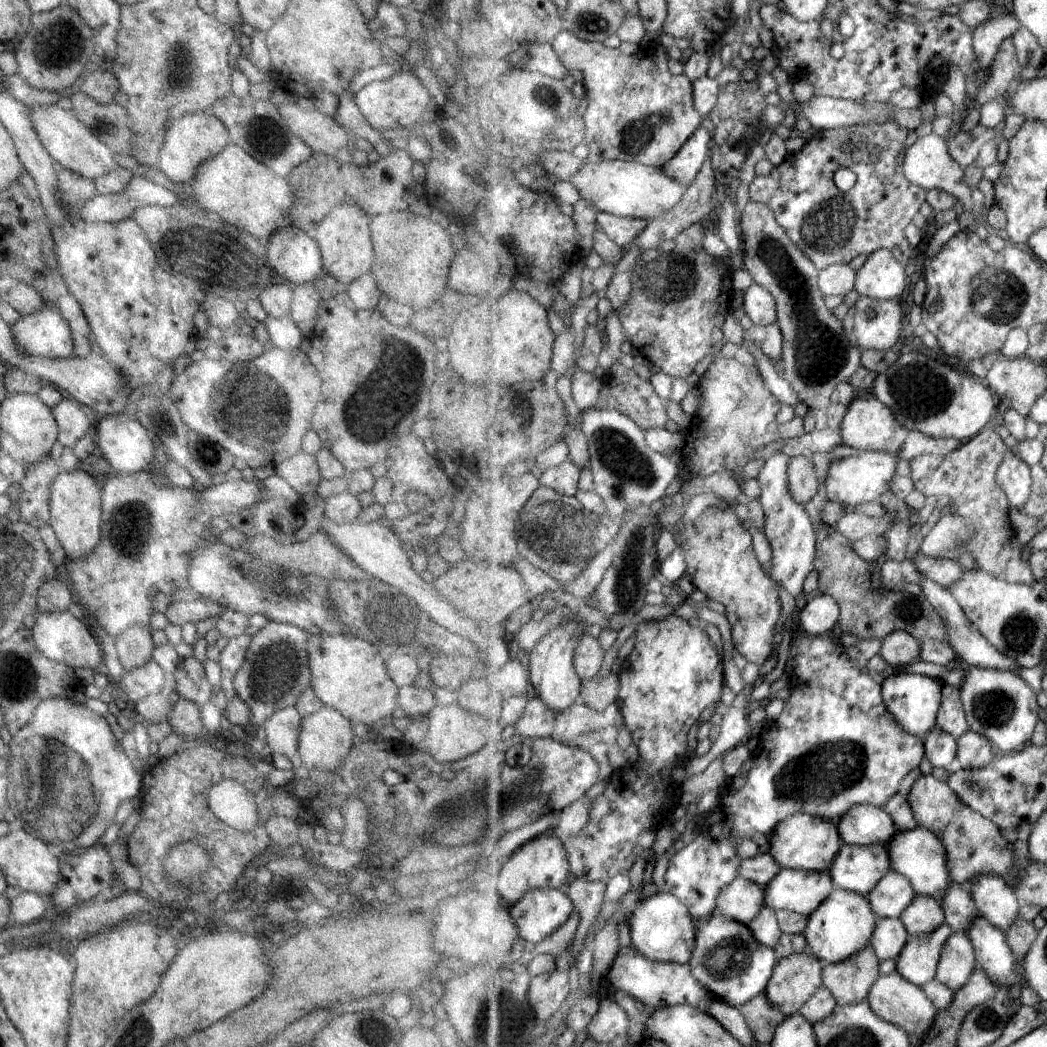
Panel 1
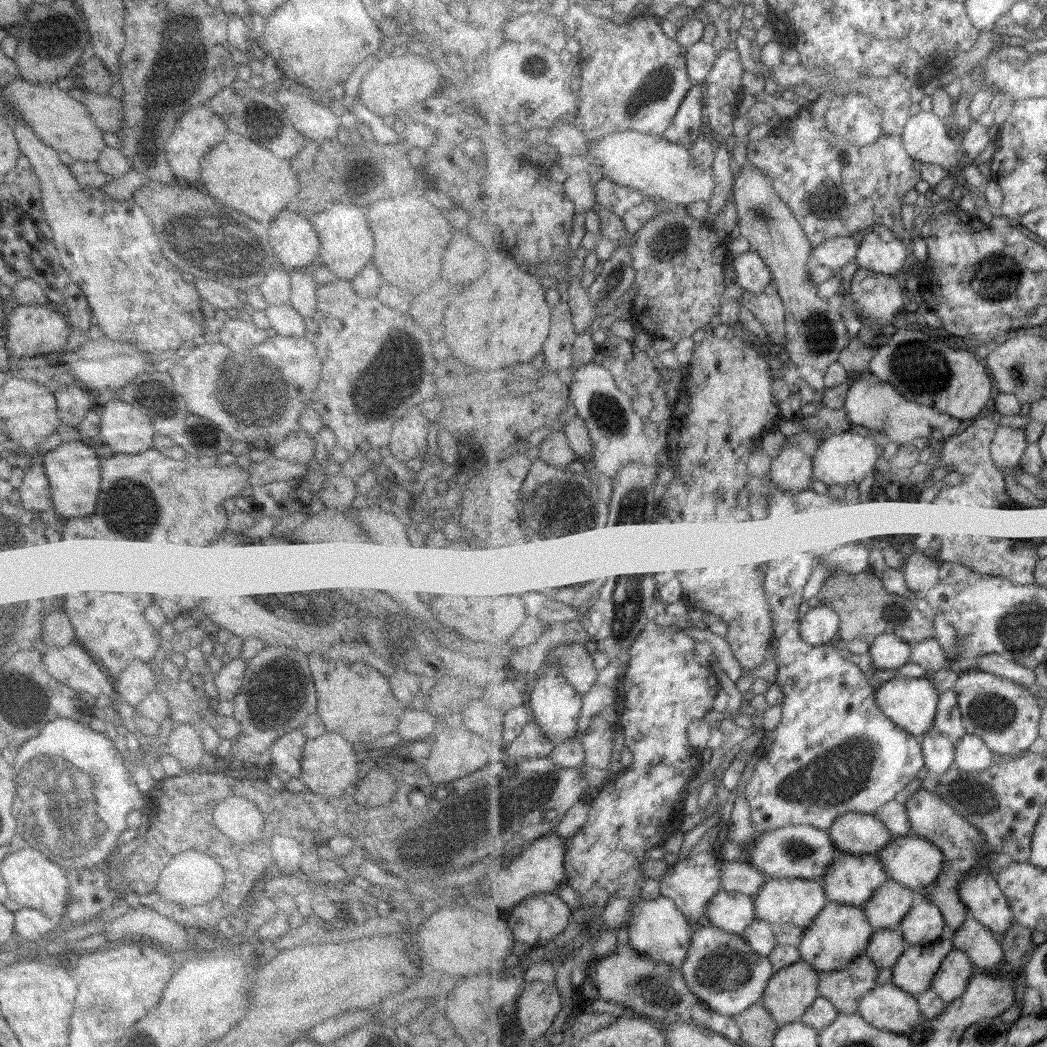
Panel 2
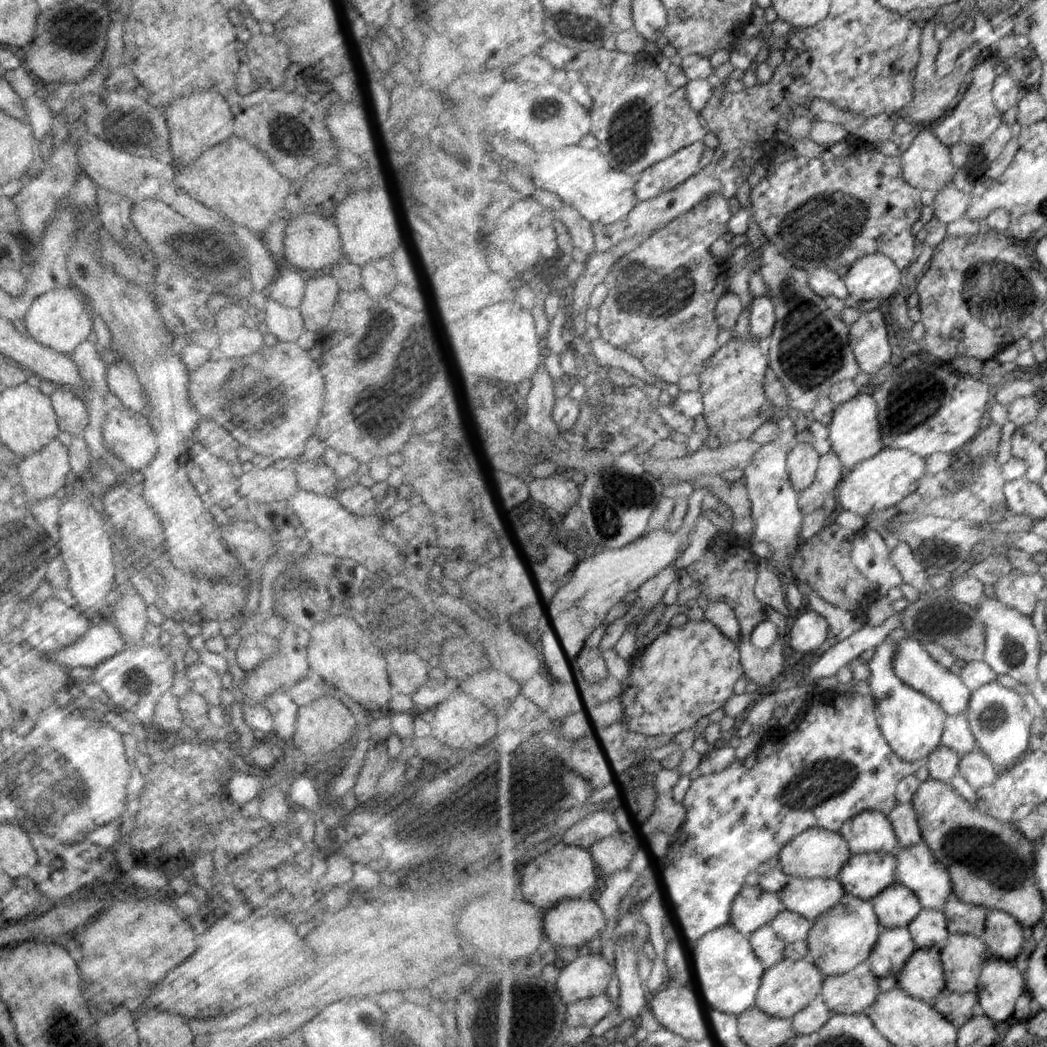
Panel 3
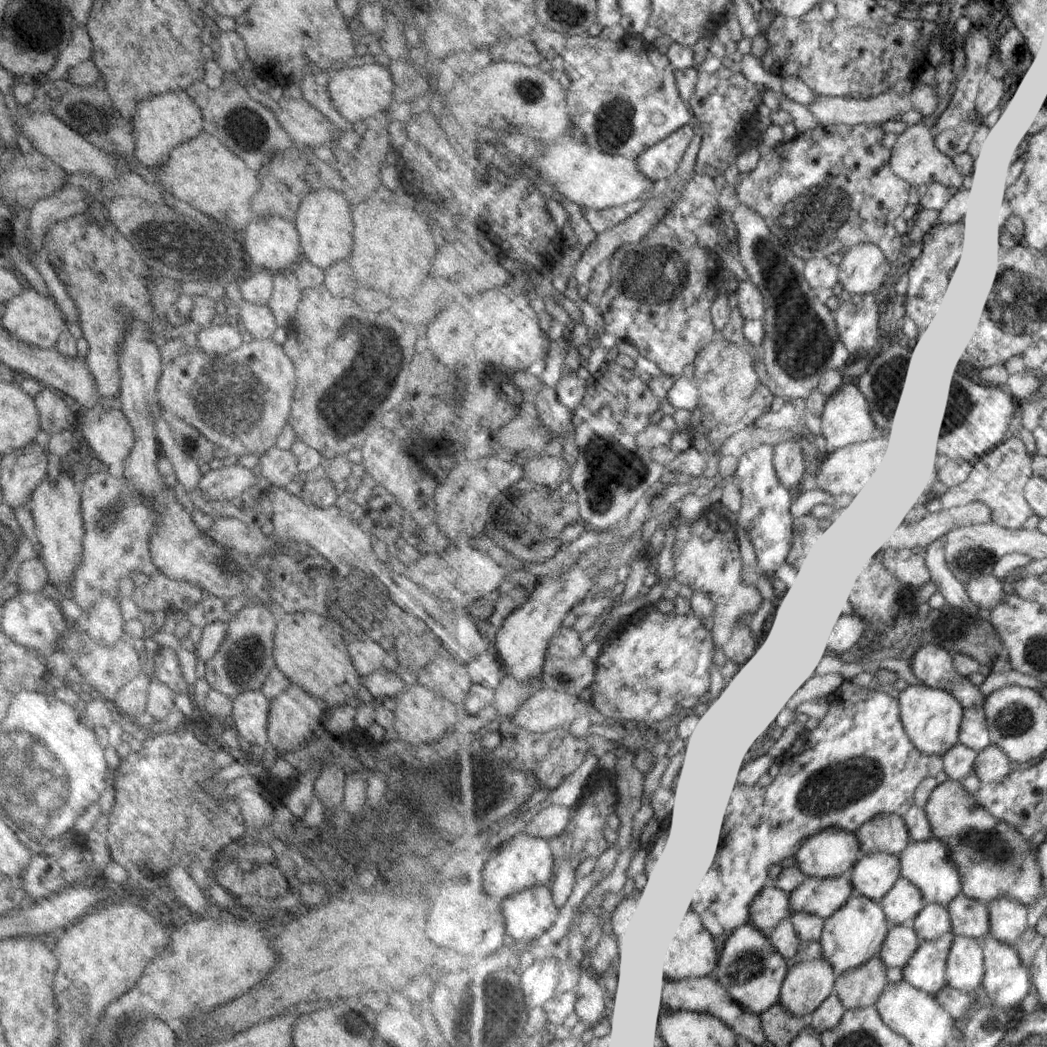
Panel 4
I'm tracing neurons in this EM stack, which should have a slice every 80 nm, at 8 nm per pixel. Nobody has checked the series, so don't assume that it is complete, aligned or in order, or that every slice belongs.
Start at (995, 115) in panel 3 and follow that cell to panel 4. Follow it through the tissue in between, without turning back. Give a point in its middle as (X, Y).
(978, 43)

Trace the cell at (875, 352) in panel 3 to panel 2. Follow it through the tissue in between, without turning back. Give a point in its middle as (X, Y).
(879, 296)

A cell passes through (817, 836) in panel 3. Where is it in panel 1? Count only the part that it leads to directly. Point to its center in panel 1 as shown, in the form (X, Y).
(806, 842)

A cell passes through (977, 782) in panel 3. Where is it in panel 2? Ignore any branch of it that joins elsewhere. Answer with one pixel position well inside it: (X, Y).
(973, 754)

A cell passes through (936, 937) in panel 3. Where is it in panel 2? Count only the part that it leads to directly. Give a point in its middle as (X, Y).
(924, 925)

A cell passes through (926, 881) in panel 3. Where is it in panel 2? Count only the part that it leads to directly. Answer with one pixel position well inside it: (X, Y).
(910, 860)

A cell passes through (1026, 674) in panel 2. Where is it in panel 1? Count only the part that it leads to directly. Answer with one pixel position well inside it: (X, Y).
(969, 643)

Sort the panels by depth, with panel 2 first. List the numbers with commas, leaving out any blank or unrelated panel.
2, 1, 4, 3

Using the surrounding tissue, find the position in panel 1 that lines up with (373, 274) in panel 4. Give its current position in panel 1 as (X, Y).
(394, 284)

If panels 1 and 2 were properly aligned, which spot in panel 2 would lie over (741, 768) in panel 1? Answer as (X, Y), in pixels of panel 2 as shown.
(742, 781)

